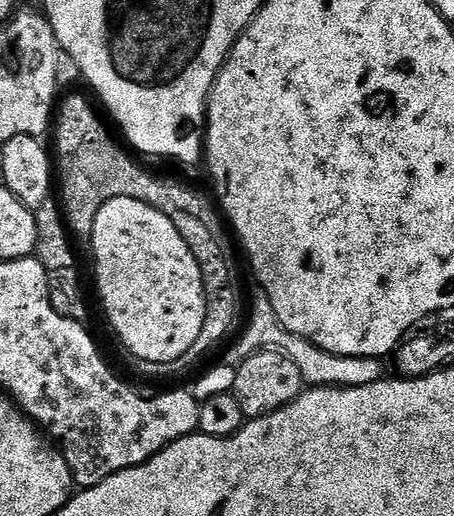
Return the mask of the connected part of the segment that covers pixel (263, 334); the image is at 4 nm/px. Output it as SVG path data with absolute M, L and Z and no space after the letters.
M258 293L258 296L250 303L250 324L246 327L246 332L238 339L238 344L234 347L239 360L252 357L257 351L279 351L282 355L287 355L300 369L303 384L311 388L316 387L363 387L372 385L383 378L384 365L382 359L369 359L368 357L340 357L332 355L312 345L304 337L296 337L276 317L276 309L272 309L272 301L264 293Z

